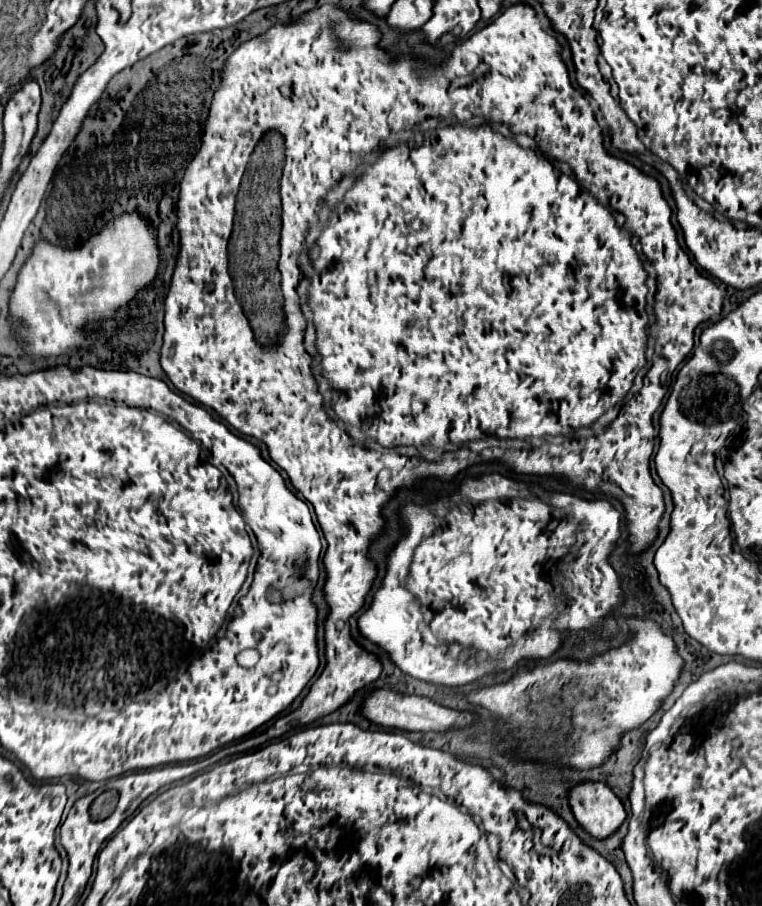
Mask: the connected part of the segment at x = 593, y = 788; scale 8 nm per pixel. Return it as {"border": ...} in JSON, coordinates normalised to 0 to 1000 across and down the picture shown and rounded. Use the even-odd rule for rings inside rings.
{"border":[[[769,862],[748,869],[745,886],[756,906],[785,926],[803,922],[822,904],[816,884],[787,862]]]}

